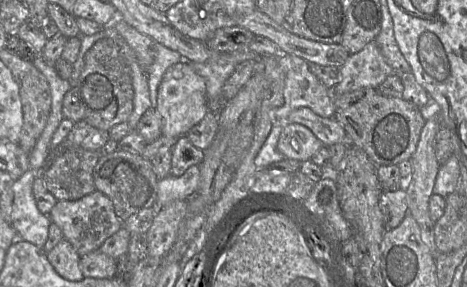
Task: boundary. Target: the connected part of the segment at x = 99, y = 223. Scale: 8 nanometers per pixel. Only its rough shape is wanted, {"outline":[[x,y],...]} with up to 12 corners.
{"outline":[[97,190],[48,216],[80,257],[123,226]]}

